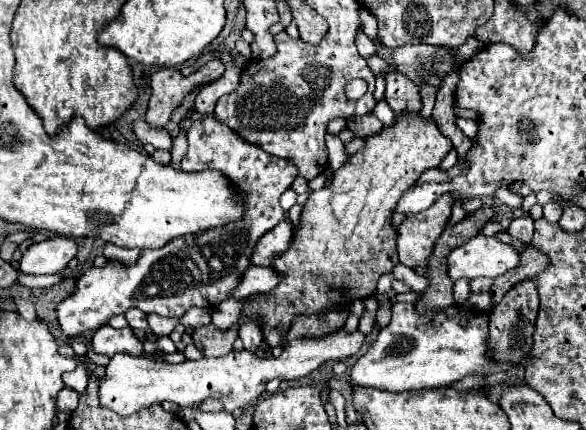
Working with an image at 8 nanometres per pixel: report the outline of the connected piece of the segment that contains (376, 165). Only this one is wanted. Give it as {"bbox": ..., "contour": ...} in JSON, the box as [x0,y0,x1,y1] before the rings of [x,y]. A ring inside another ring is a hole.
{"bbox":[191,115,451,357],"contour":[[[397,115],[397,123],[393,127],[385,127],[381,135],[373,135],[365,139],[363,151],[351,155],[347,165],[335,171],[333,179],[319,191],[311,191],[309,199],[301,213],[301,223],[293,233],[293,243],[285,253],[281,253],[273,261],[273,269],[281,273],[281,285],[277,289],[271,289],[269,293],[259,293],[253,299],[249,299],[241,309],[241,319],[229,327],[219,329],[213,323],[193,329],[191,339],[193,345],[201,347],[201,353],[207,357],[221,357],[225,353],[233,351],[233,343],[239,337],[239,325],[247,319],[253,319],[261,325],[263,341],[269,347],[281,345],[285,333],[289,331],[289,325],[293,317],[297,315],[313,315],[313,313],[325,313],[325,309],[337,309],[343,307],[349,299],[349,305],[357,299],[365,299],[375,295],[377,279],[385,273],[391,273],[391,269],[399,263],[397,257],[397,229],[391,225],[391,217],[395,213],[397,201],[401,195],[421,177],[423,171],[439,167],[441,159],[451,149],[451,141],[441,135],[437,125],[431,121],[421,119],[421,115]]]}

